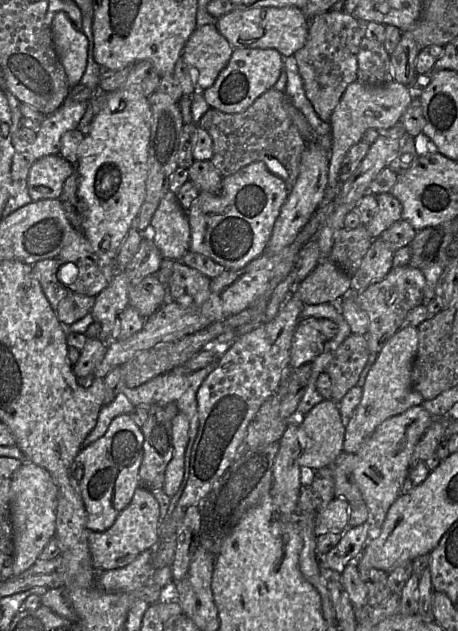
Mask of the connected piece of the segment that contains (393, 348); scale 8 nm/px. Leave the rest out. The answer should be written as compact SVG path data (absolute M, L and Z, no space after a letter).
M407 326L401 328L386 342L368 372L364 386L362 387L363 393L361 401L354 410L350 420L345 425L345 435L343 442L344 452L355 455L363 446L365 441L375 431L375 429L386 419L401 414L412 407L422 405L424 399L422 395L413 388L411 381L411 372L417 351L417 327Z

